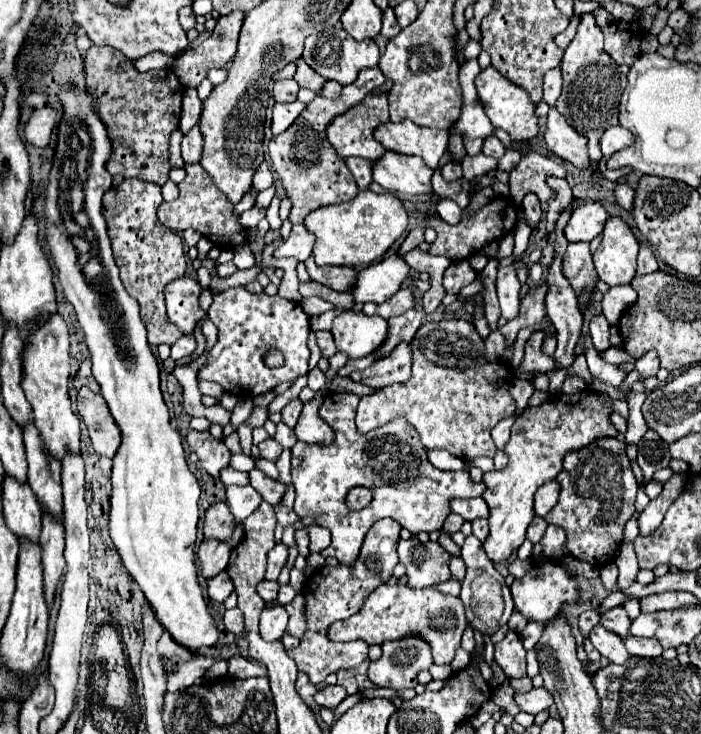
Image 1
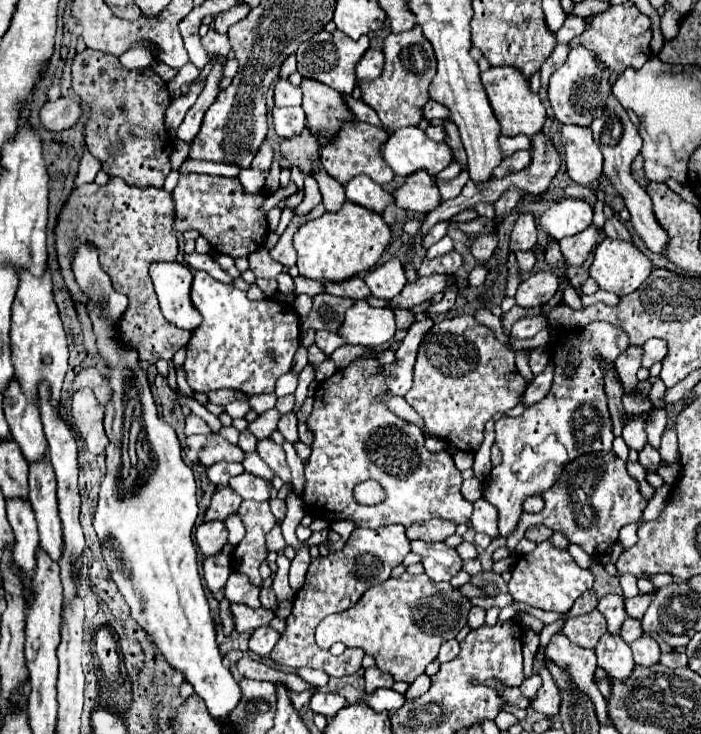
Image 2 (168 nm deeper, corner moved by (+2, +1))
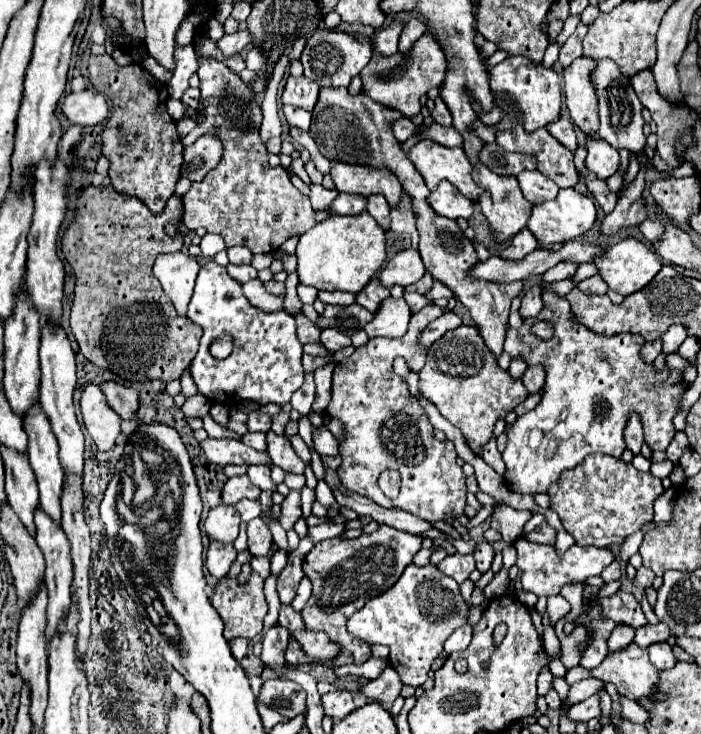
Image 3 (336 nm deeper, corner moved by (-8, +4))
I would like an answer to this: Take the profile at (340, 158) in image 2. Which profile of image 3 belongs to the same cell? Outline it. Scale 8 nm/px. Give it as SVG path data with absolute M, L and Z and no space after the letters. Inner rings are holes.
M332 162L330 176L340 192L350 194L384 194L390 206L400 202L402 186L390 170L372 170L372 166L348 166L346 162Z

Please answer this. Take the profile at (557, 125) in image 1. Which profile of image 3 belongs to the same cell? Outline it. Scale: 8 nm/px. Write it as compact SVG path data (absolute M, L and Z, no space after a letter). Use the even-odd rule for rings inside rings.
M590 136L586 140L586 150L588 150L586 168L592 174L596 174L600 180L606 180L618 170L618 164L620 164L618 152L612 146L608 146L604 140Z

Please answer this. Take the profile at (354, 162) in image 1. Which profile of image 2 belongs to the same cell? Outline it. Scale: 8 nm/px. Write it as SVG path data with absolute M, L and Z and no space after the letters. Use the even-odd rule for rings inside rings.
M354 177L354 181L346 185L346 197L348 201L362 205L374 213L382 213L390 203L390 195L380 185L374 185L368 177Z

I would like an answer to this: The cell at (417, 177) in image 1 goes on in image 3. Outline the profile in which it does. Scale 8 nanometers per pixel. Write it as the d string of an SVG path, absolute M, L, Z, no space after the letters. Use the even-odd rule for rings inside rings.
M440 182L440 186L430 192L428 204L432 206L432 210L436 210L436 214L454 220L456 218L468 220L474 214L474 204L468 198L464 198L460 190L456 190L450 182Z

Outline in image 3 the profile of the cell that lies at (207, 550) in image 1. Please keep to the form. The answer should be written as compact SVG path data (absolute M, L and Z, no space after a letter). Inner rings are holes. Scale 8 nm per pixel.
M216 506L210 510L206 522L204 522L206 534L210 540L216 542L234 542L240 530L240 514L236 512L234 506Z

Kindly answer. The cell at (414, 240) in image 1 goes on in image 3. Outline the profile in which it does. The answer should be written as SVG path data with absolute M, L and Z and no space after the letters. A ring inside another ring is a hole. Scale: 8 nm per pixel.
M558 118L558 120L550 122L550 124L546 126L546 130L548 130L554 138L558 138L558 142L560 142L564 148L568 148L570 152L576 152L578 144L576 144L576 134L574 134L574 128L572 128L572 122L570 122L570 120Z

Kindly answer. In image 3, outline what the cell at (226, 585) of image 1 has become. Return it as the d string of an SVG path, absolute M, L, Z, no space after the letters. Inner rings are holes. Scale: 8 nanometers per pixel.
M210 542L206 552L206 568L216 580L228 576L228 570L234 564L234 560L236 560L236 550L232 544Z

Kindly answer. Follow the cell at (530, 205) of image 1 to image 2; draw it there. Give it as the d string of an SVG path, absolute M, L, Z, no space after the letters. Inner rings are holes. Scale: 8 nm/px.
M530 213L520 215L510 235L510 251L528 251L534 245L536 245L536 219Z

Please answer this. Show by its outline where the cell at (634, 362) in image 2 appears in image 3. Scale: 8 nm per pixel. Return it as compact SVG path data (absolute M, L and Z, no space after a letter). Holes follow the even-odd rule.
M656 340L656 342L646 342L646 344L642 346L640 356L642 356L642 360L644 360L646 364L652 364L654 358L656 358L660 352L662 352L662 340Z

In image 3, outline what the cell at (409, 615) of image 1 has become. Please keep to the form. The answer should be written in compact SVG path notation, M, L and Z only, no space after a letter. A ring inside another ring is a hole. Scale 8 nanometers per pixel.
M410 564L392 588L388 588L384 594L380 594L376 598L370 598L370 602L366 602L362 610L358 610L356 614L352 614L352 618L348 618L348 632L364 642L388 646L390 648L390 658L388 658L390 666L398 672L398 676L404 684L416 688L428 680L430 666L440 656L446 638L456 628L468 624L468 612L470 612L470 604L462 598L460 586L456 580L444 576L434 564L428 564L422 568Z

